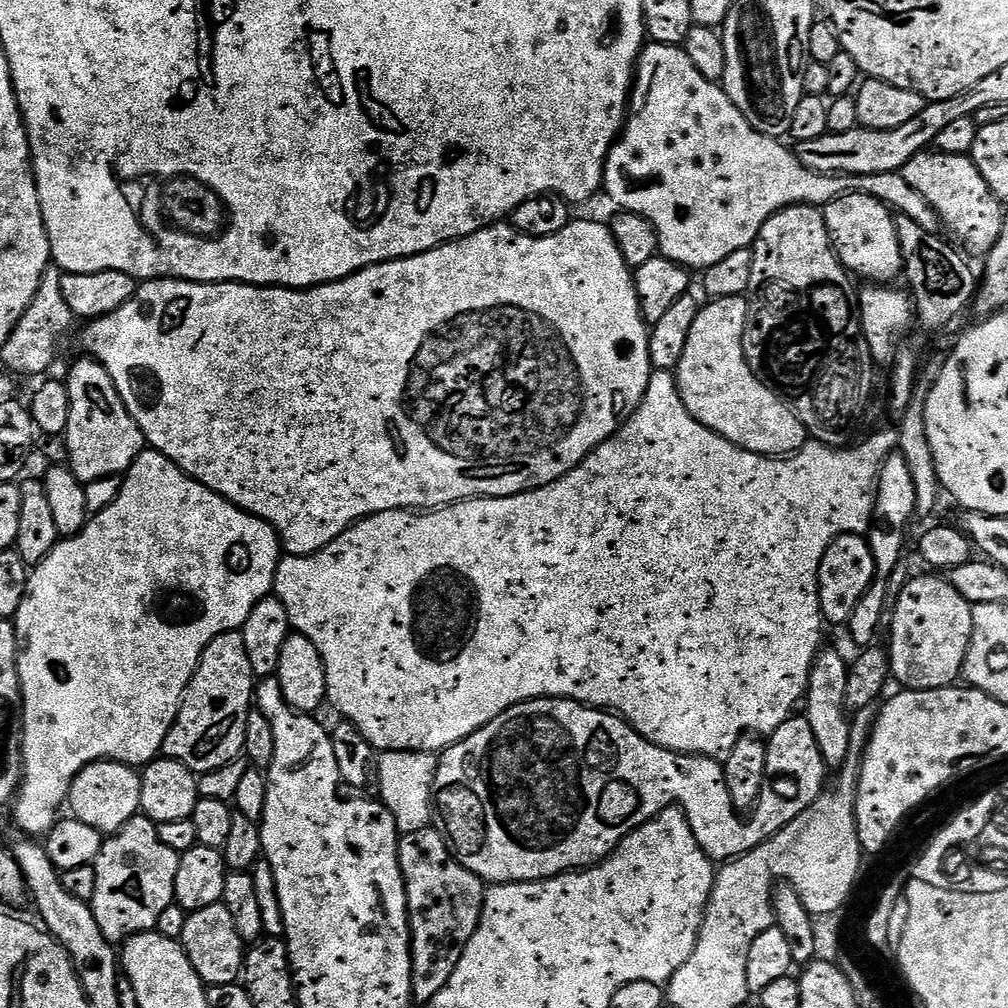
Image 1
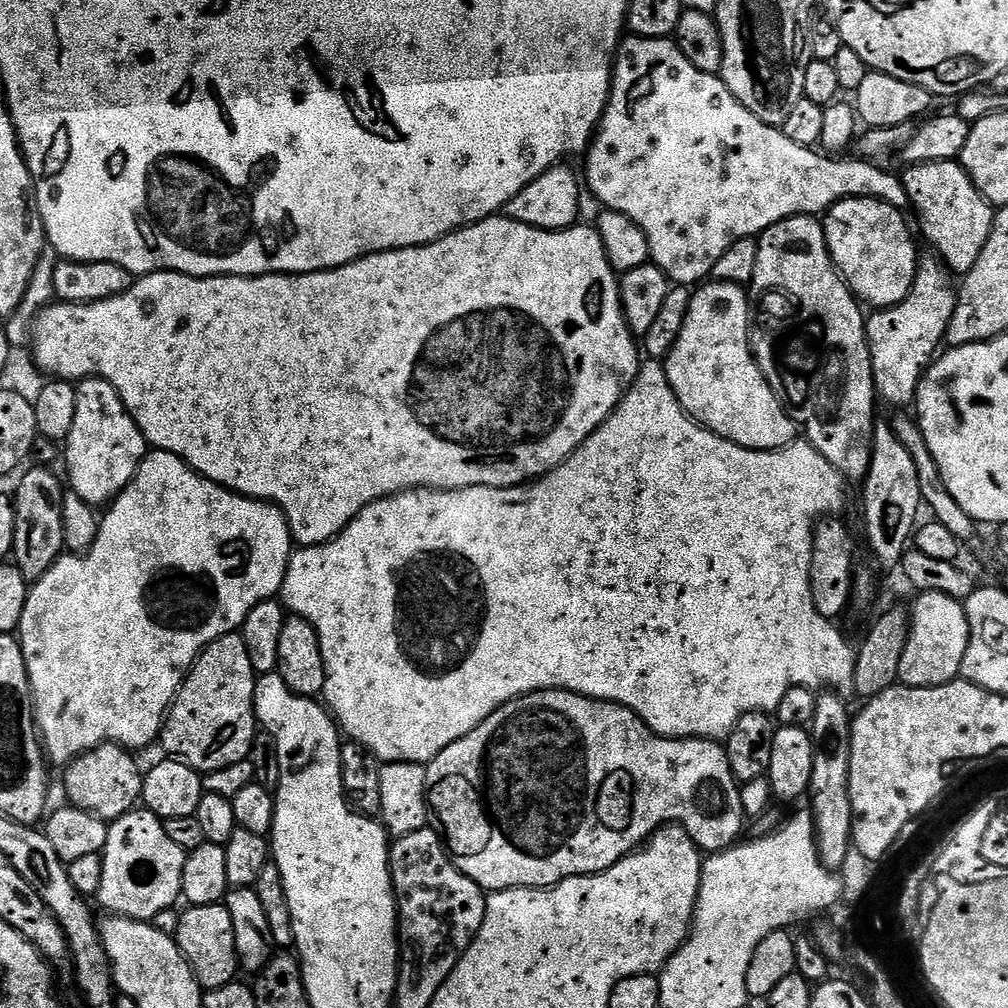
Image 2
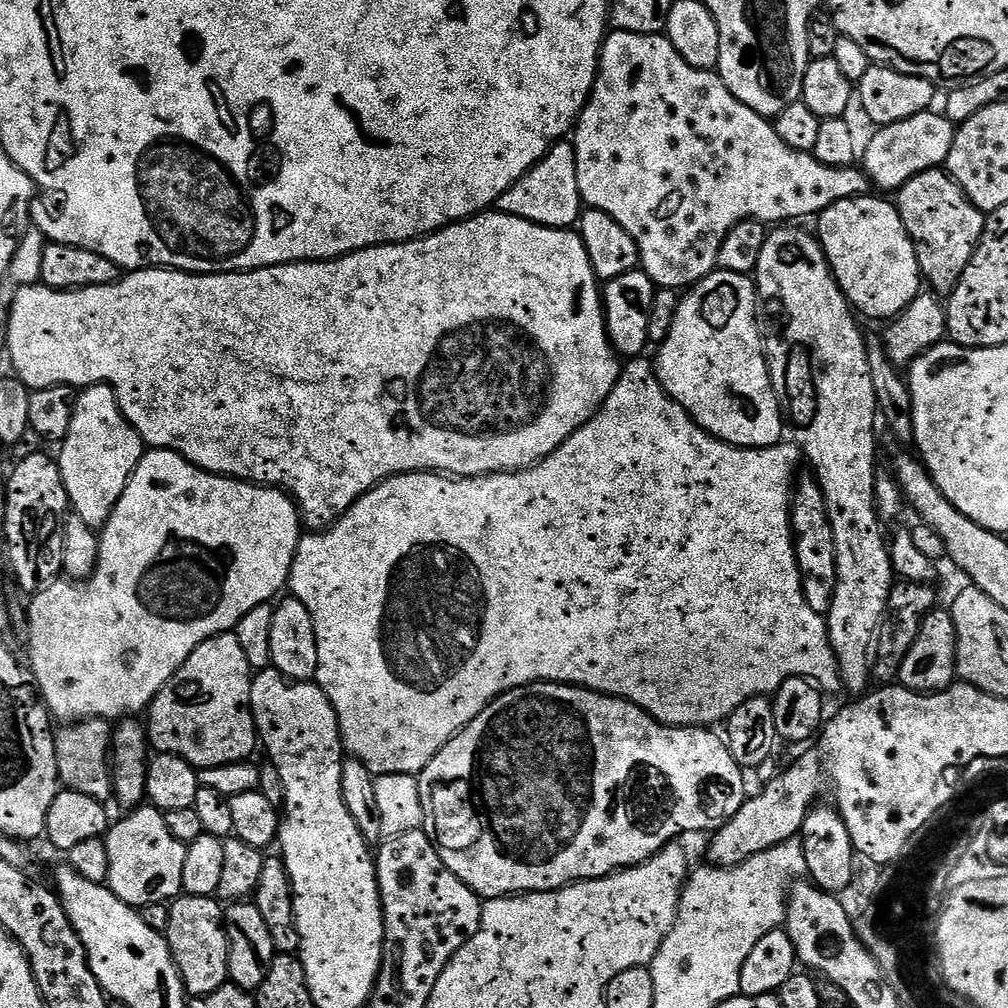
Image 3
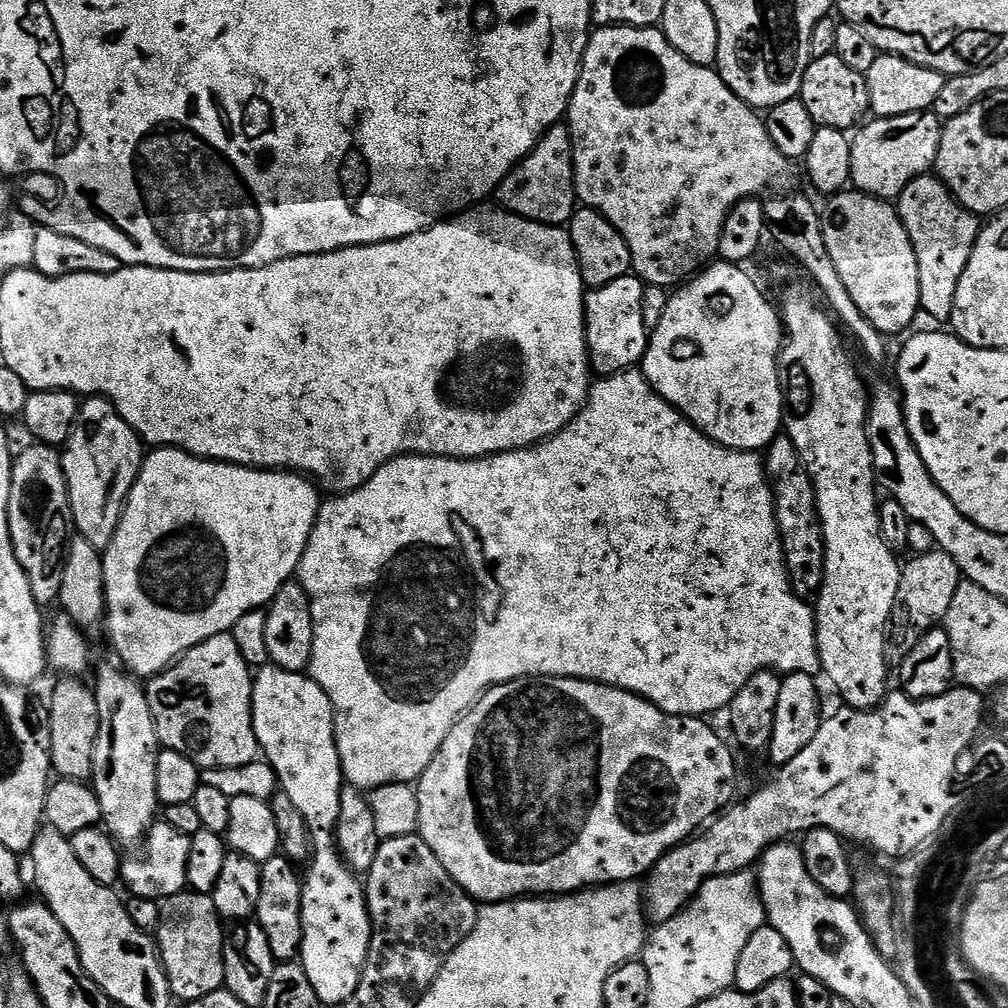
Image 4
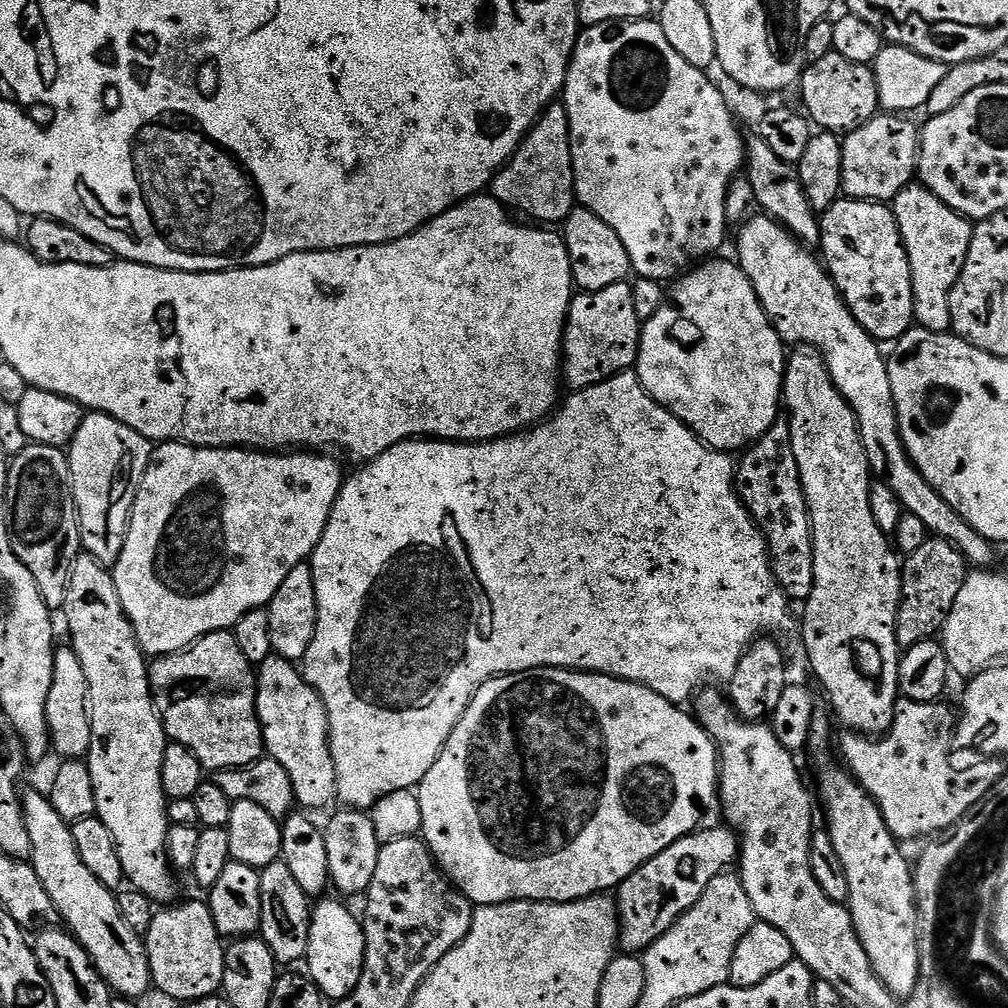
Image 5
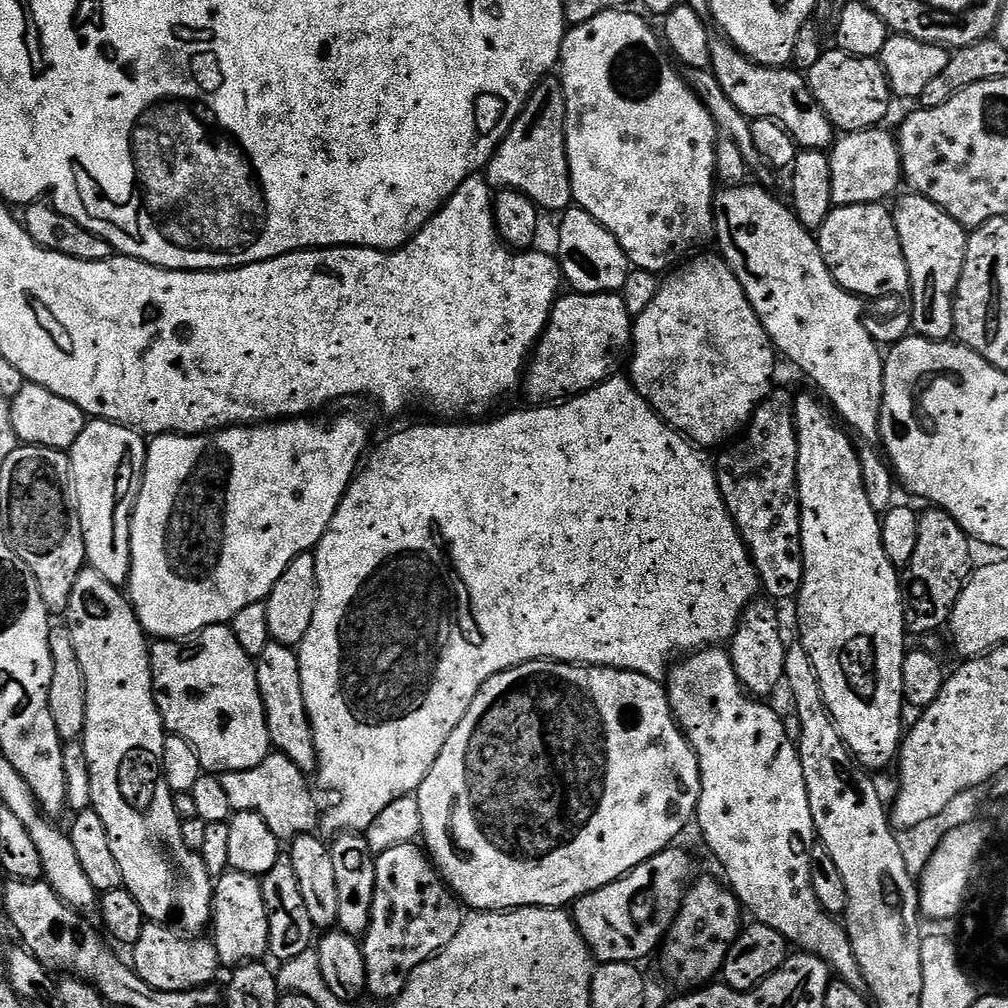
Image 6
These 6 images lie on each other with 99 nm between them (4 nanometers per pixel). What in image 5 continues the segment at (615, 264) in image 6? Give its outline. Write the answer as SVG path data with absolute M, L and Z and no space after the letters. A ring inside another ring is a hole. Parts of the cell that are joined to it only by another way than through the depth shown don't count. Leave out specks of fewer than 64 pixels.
M577 206L562 224L564 245L570 254L572 279L577 289L586 292L597 292L606 286L627 281L632 272L632 263L626 254L626 246L622 246L622 238L598 218L589 208Z

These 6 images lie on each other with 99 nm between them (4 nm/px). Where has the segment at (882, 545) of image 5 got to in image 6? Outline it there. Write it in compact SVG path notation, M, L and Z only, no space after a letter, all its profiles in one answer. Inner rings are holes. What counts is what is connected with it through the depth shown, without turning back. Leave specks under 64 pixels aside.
M797 395L794 400L796 414L796 437L798 438L798 470L796 471L796 488L800 491L800 545L804 550L804 581L800 587L798 603L800 603L800 632L804 649L812 659L816 668L816 677L820 682L820 692L824 695L824 704L840 732L840 738L848 745L848 751L865 769L884 768L888 763L897 759L906 732L906 723L900 715L906 709L904 687L902 686L902 666L906 655L904 648L904 593L902 591L902 576L897 565L890 562L886 550L882 546L880 533L881 517L870 506L870 498L866 498L866 490L862 482L860 455L847 436L832 422L833 417L820 406L812 396Z

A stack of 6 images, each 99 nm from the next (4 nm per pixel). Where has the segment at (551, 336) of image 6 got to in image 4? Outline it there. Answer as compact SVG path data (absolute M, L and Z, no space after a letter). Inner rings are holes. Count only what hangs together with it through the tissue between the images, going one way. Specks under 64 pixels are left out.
M629 274L610 282L604 288L593 288L584 297L584 329L588 339L588 359L597 377L613 376L619 372L635 369L641 363L648 349L650 330L646 318L642 318L645 283L635 274Z

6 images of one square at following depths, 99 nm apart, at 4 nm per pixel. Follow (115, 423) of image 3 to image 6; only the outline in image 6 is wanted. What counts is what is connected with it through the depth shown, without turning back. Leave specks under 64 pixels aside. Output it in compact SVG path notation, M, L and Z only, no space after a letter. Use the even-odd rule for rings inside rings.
M89 419L78 442L70 450L70 468L72 464L72 488L76 491L74 516L80 522L82 538L86 546L86 564L93 568L106 582L115 586L129 583L132 574L132 547L130 530L132 529L132 511L136 508L136 499L140 493L140 477L144 475L144 453L146 440L134 428L124 424L115 424L113 420Z

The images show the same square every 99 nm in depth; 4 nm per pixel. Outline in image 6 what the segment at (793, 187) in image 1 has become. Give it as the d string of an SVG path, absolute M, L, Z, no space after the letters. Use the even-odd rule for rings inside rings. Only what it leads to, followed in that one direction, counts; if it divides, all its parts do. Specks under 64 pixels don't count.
M632 10L603 12L590 18L590 22L569 27L564 33L558 65L558 72L561 72L559 75L562 77L564 86L564 105L566 106L564 133L573 201L579 207L586 209L599 224L606 226L610 234L614 234L614 238L622 246L633 269L657 274L667 273L673 266L687 261L693 254L704 250L699 248L706 247L708 243L711 245L716 235L714 197L718 191L718 125L712 113L704 105L704 101L693 89L692 92L688 89L687 82L676 73L675 67L677 68L677 65L670 59L657 29L655 32L642 17L635 16Z

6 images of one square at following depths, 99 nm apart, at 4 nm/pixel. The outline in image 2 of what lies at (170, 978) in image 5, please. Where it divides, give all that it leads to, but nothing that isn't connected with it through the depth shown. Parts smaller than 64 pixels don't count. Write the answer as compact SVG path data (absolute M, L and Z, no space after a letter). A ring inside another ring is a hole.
M222 902L210 906L188 906L185 909L180 912L174 939L180 953L192 967L192 973L196 975L201 989L211 990L233 983L237 979L238 961L234 946L234 922L230 922L230 910L226 910Z

